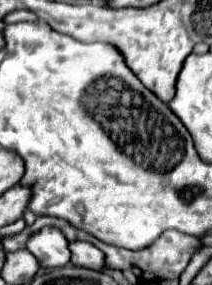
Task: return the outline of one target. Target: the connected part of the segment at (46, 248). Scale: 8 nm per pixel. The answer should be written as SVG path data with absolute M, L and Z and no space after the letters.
M43 227L35 235L31 235L27 249L37 257L39 267L43 269L65 267L67 261L71 259L67 239L61 237L61 231L55 227Z

